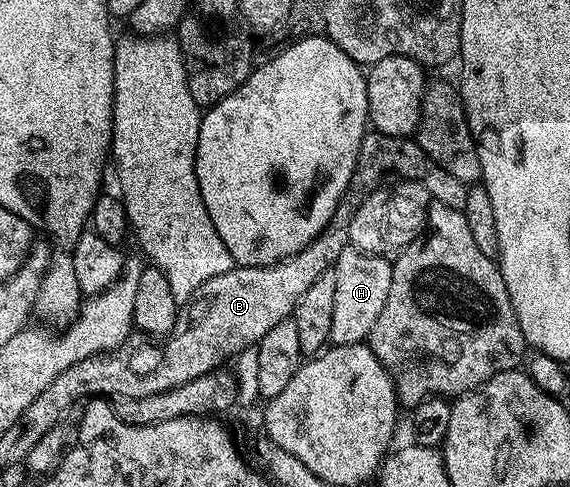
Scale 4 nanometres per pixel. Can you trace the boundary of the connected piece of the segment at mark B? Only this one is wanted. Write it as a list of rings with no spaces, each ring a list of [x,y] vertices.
[[[373,129],[367,130],[362,138],[352,181],[342,194],[342,201],[330,224],[319,233],[318,238],[313,239],[303,251],[279,263],[270,263],[266,267],[235,265],[228,273],[212,277],[212,281],[204,281],[202,288],[196,292],[197,297],[179,310],[174,330],[165,336],[163,343],[166,344],[162,351],[154,344],[157,342],[153,338],[134,333],[114,351],[92,356],[88,367],[98,378],[93,394],[98,397],[116,394],[114,396],[143,399],[164,393],[221,368],[226,355],[238,355],[245,347],[253,348],[264,333],[268,333],[268,329],[293,316],[304,293],[308,293],[317,279],[338,262],[350,238],[350,222],[356,209],[379,190],[381,183],[378,182],[389,175],[398,175],[394,177],[399,180],[420,181],[428,189],[433,202],[443,203],[457,211],[465,208],[467,184],[456,181],[452,173],[440,169],[440,165],[436,165],[436,161],[432,161],[413,138],[388,137]]]

